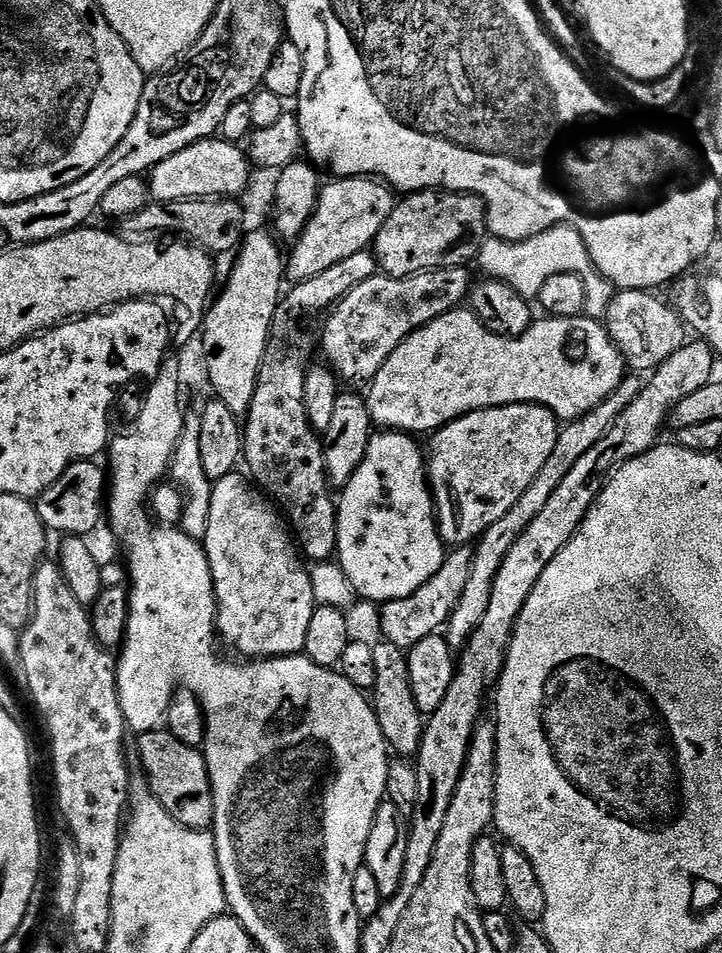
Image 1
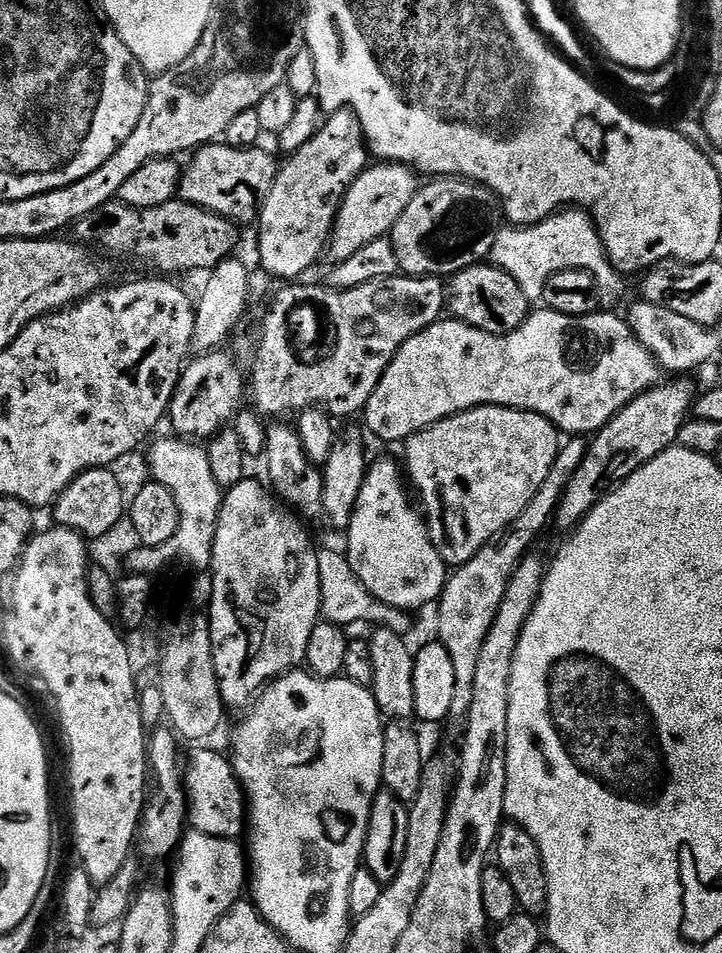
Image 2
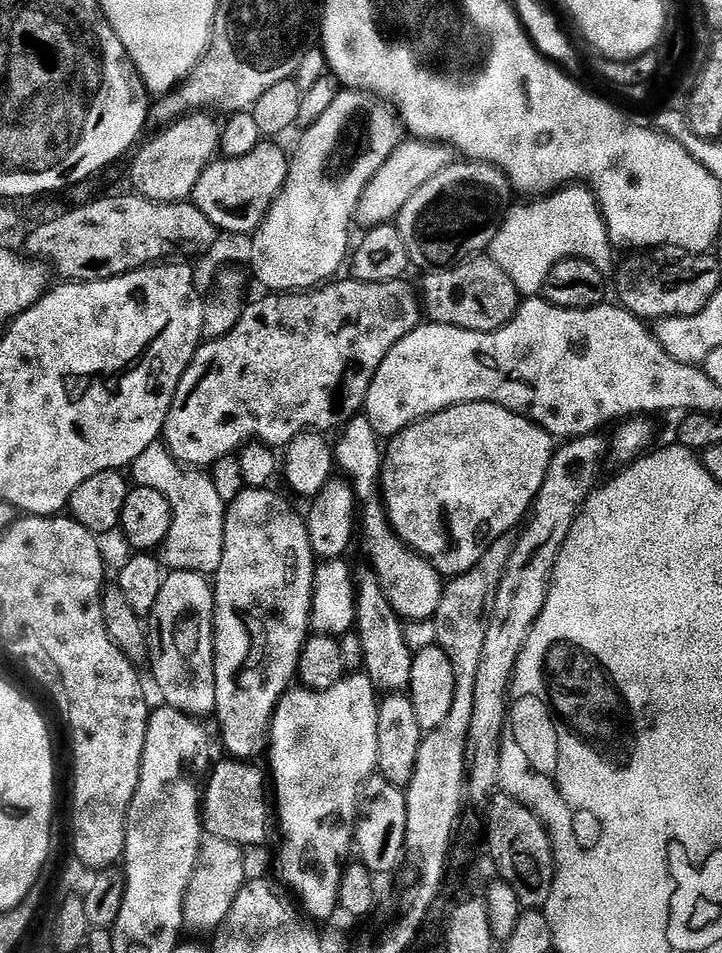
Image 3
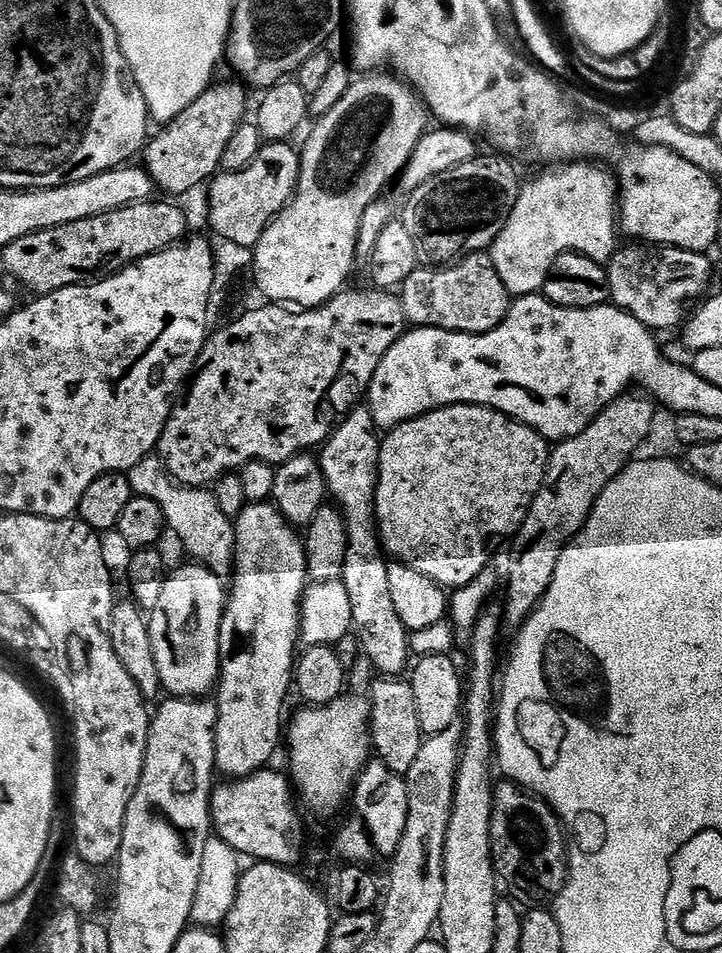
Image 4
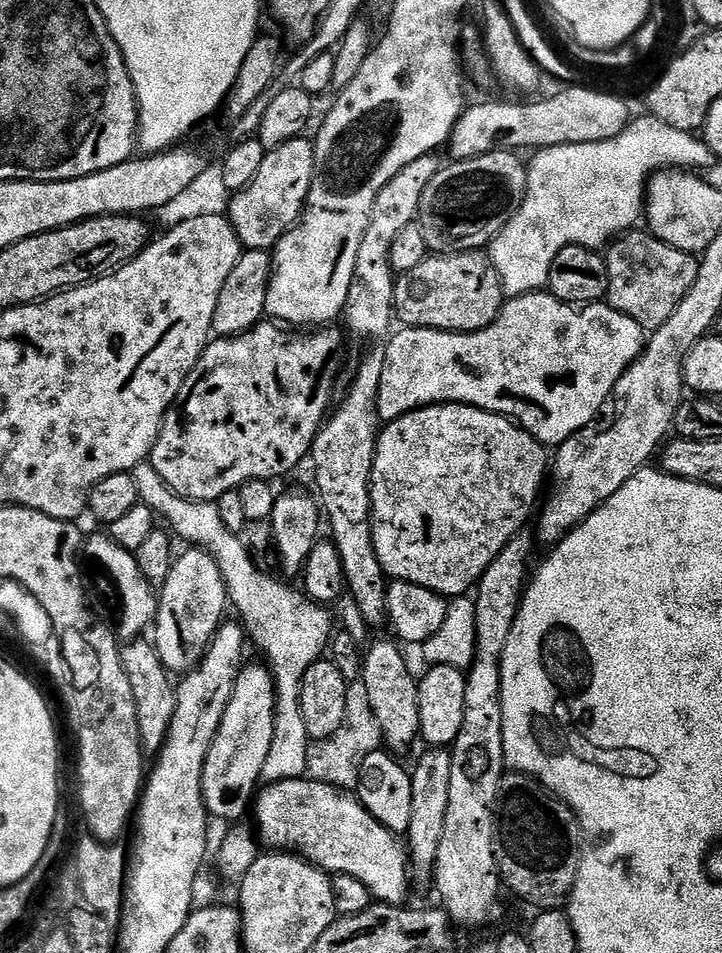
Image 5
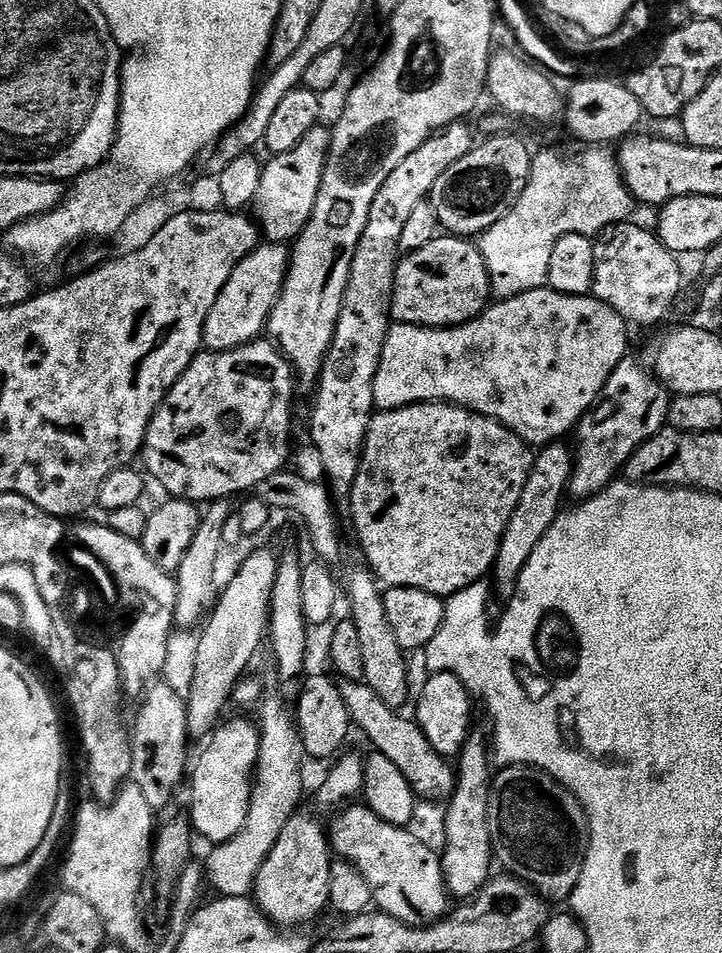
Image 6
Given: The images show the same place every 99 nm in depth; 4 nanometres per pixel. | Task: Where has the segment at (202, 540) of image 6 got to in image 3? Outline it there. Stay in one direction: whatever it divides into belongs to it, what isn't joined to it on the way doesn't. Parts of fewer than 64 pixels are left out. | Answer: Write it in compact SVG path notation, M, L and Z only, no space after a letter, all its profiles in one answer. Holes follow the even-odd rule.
M171 571L164 579L162 591L155 603L150 622L154 624L154 642L158 644L150 656L150 665L154 672L156 684L164 698L163 703L187 716L205 718L213 715L217 706L217 686L214 678L213 638L213 610L215 608L215 591L205 576L197 572Z

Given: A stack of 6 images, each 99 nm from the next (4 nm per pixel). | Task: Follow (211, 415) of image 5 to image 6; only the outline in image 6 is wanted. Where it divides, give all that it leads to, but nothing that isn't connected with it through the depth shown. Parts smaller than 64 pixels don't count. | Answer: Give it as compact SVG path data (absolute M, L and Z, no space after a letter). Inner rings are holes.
M261 338L244 344L240 348L235 348L229 352L209 352L201 351L196 359L186 371L180 375L176 385L170 389L168 396L160 403L160 408L152 416L152 421L148 427L148 433L144 439L142 449L143 467L147 475L152 476L168 491L169 497L178 500L191 500L193 502L211 502L225 498L236 498L239 492L248 492L259 488L260 484L266 482L275 472L281 471L288 460L288 455L292 452L292 399L296 396L296 384L298 377L288 362L287 356L280 351L279 347L271 339Z

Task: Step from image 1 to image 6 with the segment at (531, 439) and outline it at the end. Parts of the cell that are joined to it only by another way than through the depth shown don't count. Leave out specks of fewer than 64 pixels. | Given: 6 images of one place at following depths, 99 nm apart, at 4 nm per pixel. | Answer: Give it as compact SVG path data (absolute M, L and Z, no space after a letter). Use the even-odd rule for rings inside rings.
M429 402L412 404L408 408L395 408L389 412L377 411L372 417L370 430L366 434L358 478L354 482L350 497L352 524L356 527L356 536L360 539L360 548L364 551L365 558L363 559L367 567L371 569L379 583L388 588L413 588L441 598L461 592L463 588L471 584L481 583L491 573L492 566L496 563L502 534L506 534L510 514L514 514L514 506L518 506L518 498L522 498L522 486L526 486L526 478L530 478L533 459L533 449L506 425L491 420L489 416L482 416L478 412L469 412L467 408L455 404Z

